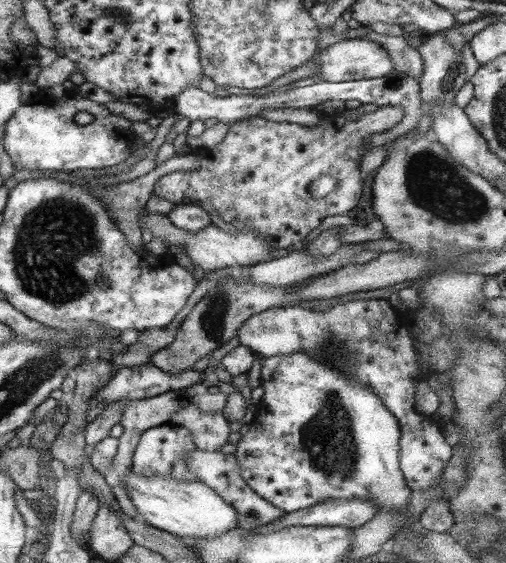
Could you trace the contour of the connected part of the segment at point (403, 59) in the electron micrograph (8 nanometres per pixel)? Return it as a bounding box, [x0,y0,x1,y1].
[359,31,423,85]

